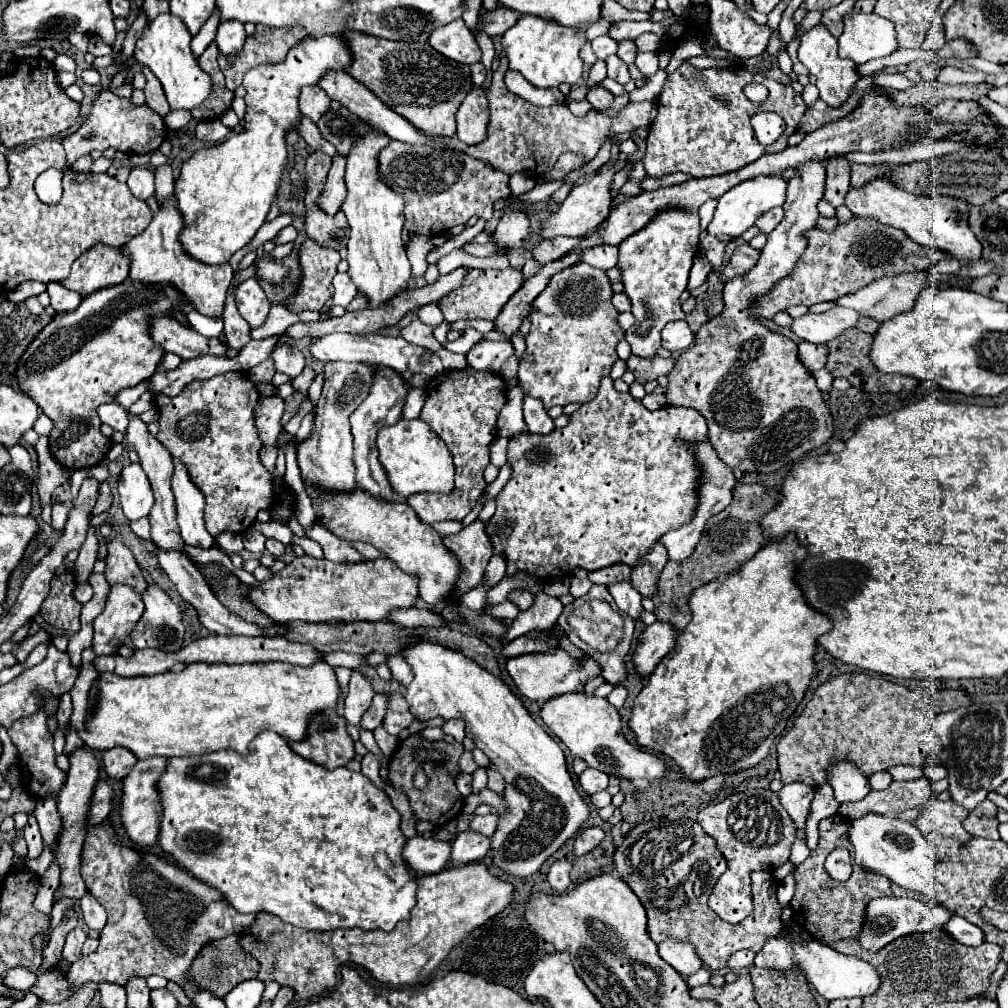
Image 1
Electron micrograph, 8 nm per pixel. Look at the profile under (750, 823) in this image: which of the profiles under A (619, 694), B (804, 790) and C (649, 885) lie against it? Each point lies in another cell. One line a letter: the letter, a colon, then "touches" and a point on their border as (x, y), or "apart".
A: apart
B: touches (786, 811)
C: touches (725, 872)

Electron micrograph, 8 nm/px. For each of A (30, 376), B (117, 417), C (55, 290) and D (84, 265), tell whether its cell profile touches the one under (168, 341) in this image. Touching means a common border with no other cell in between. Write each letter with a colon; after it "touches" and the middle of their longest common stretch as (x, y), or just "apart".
A: touches (150, 335)
B: apart
C: apart
D: apart

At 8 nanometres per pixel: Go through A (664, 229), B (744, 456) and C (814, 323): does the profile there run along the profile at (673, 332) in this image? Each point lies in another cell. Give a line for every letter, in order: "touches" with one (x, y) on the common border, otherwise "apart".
A: touches (664, 327)
B: touches (690, 345)
C: apart

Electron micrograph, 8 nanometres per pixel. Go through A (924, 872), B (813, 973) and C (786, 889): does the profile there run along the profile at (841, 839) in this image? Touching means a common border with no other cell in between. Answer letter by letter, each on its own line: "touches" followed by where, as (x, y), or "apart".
A: touches (858, 864)
B: touches (820, 941)
C: touches (794, 888)

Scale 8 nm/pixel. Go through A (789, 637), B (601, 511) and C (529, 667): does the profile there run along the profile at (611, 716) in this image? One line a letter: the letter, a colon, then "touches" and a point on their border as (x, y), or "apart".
A: touches (647, 750)
B: apart
C: touches (556, 695)

